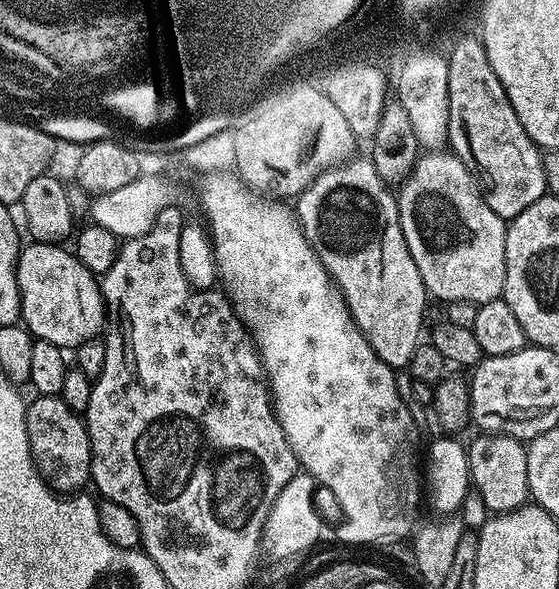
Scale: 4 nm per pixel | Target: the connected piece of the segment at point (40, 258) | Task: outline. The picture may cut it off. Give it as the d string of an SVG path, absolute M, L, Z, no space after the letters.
M33 241L32 246L25 245L16 257L16 284L20 294L20 316L33 339L45 338L50 344L61 348L75 348L88 337L95 337L104 326L106 304L100 293L97 275L75 258L71 249L50 242Z

